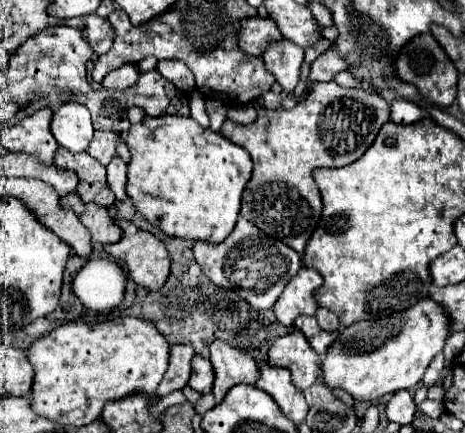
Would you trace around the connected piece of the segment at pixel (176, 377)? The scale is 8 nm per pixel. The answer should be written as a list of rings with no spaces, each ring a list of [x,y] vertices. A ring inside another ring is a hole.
[[[174,345],[170,349],[170,363],[162,383],[156,389],[156,395],[168,395],[172,391],[182,389],[190,379],[190,361],[194,357],[194,349],[188,345]]]

